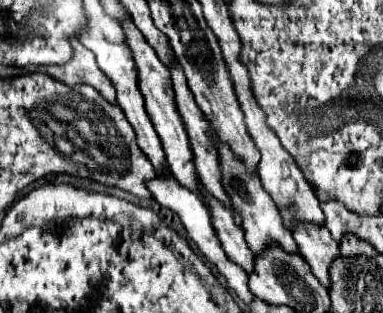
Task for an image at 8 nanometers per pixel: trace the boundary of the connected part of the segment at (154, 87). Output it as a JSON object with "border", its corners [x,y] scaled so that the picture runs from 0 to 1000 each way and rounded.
{"border":[[[342,61],[326,67],[321,99],[326,99],[332,144],[347,163],[347,188],[358,195],[358,220],[363,220],[363,246],[368,246],[368,297],[379,310],[379,342],[389,348],[389,374],[399,374],[399,399],[410,399],[410,425],[420,438],[420,457],[431,463],[431,495],[436,495],[436,514],[441,514],[441,540],[446,540],[452,565],[478,597],[488,597],[493,610],[514,617],[520,636],[535,649],[535,661],[546,661],[540,642],[530,636],[525,610],[520,610],[520,553],[514,553],[509,521],[504,521],[504,482],[499,482],[499,457],[493,457],[488,419],[483,419],[483,393],[478,393],[478,380],[473,380],[473,367],[462,355],[457,297],[452,297],[452,259],[446,259],[446,240],[441,240],[441,220],[431,220],[431,208],[420,208],[410,169],[399,169],[399,150],[379,131],[379,118],[347,80]]]}

